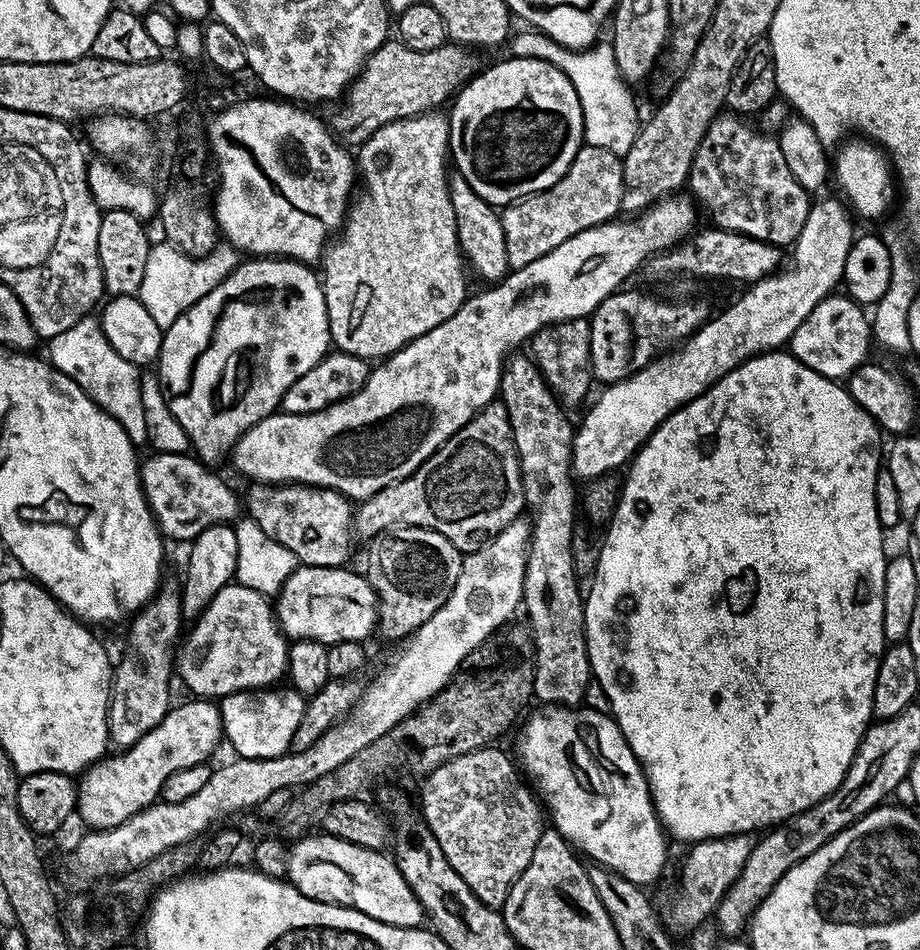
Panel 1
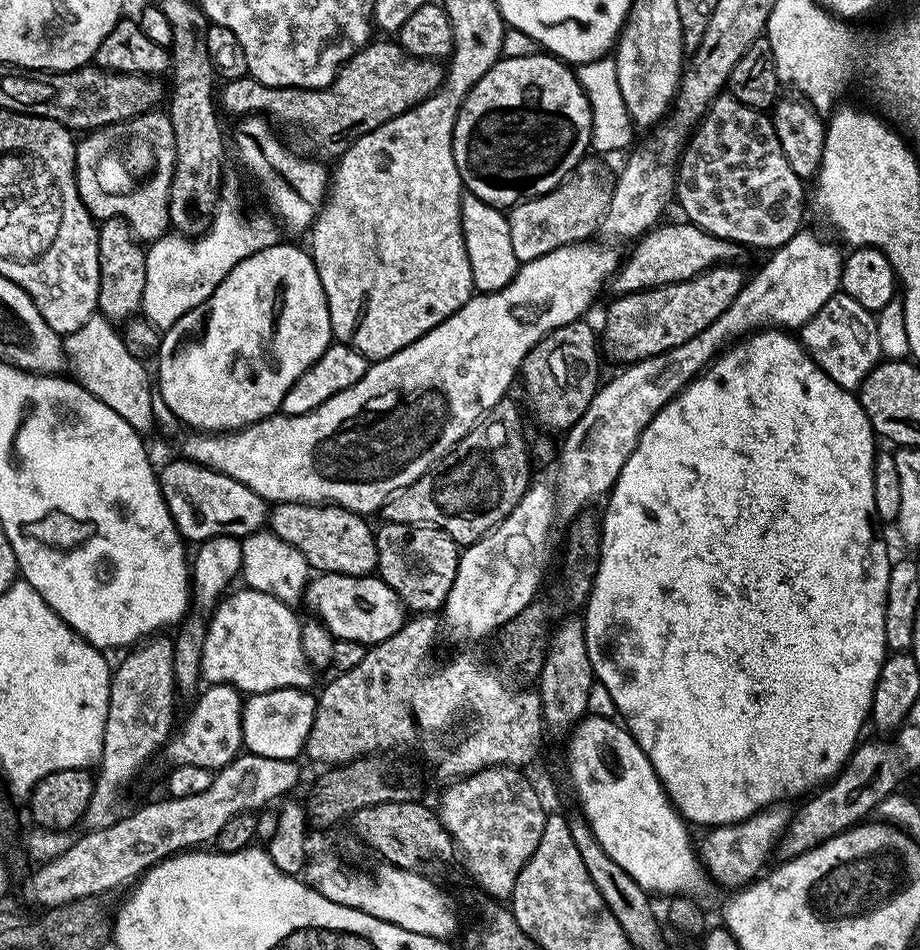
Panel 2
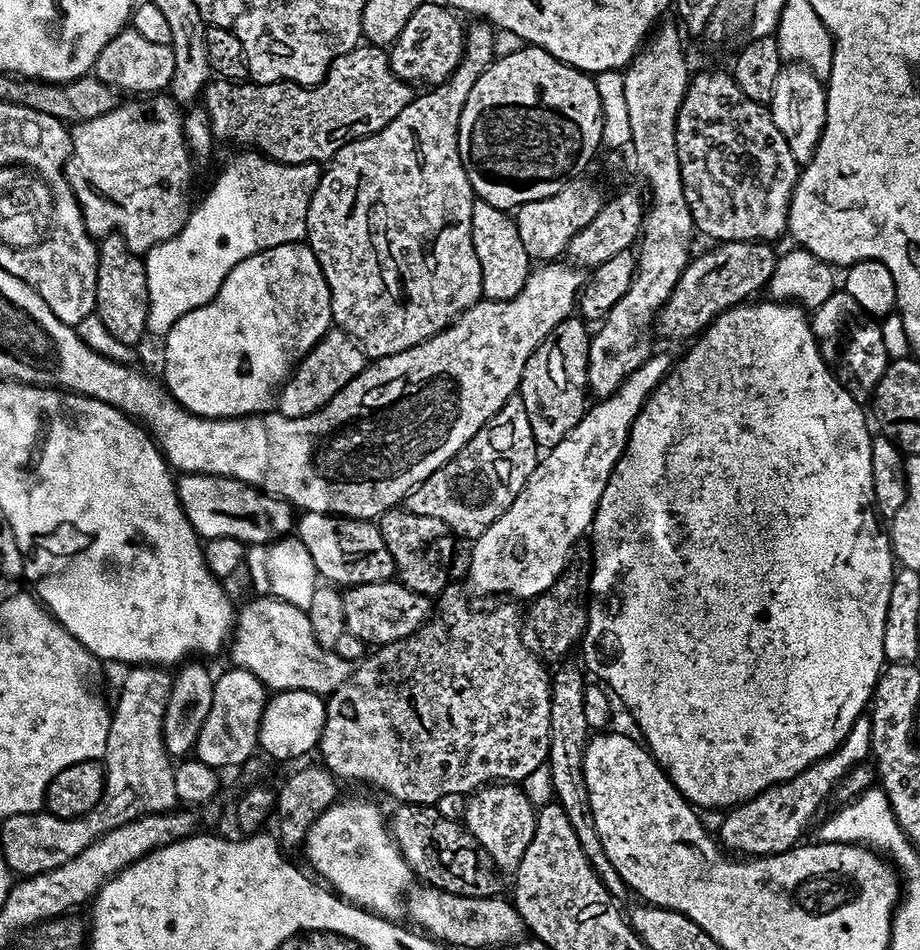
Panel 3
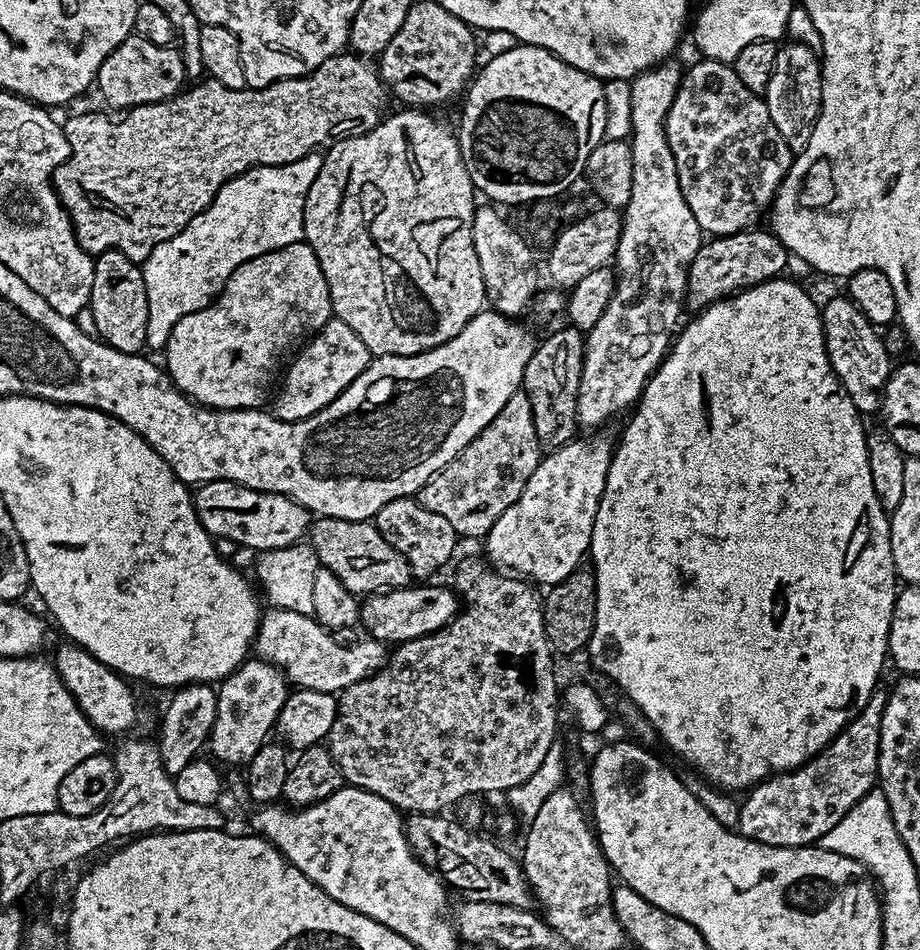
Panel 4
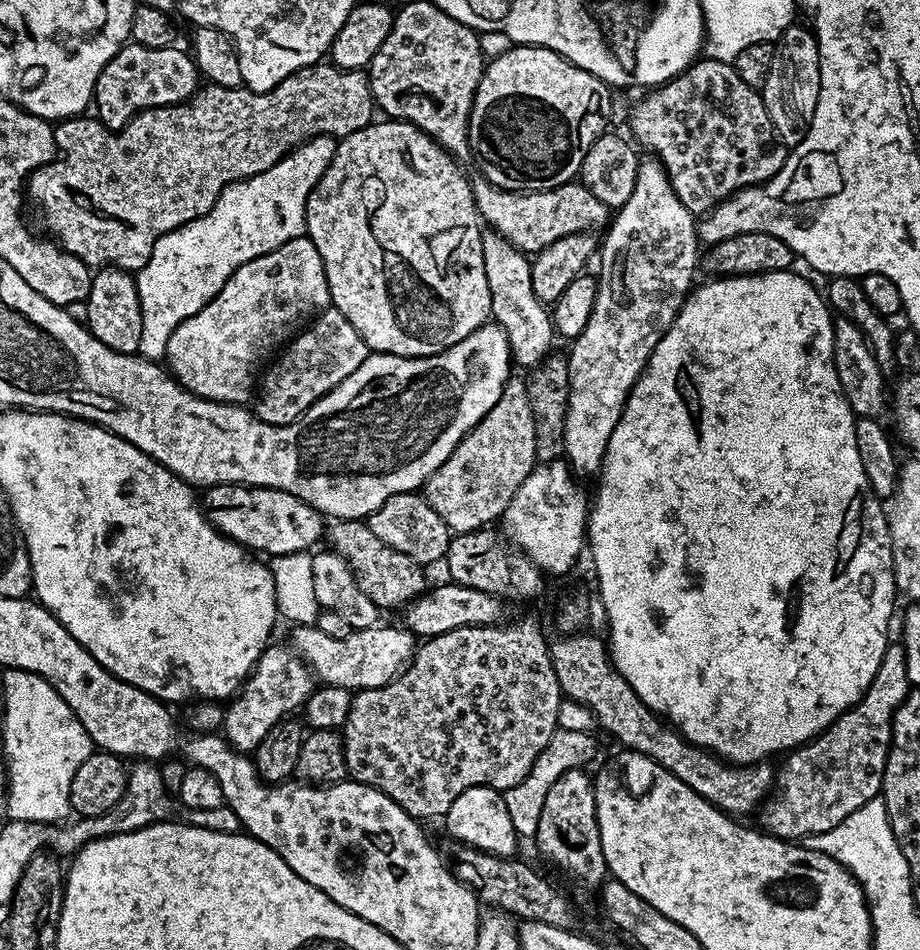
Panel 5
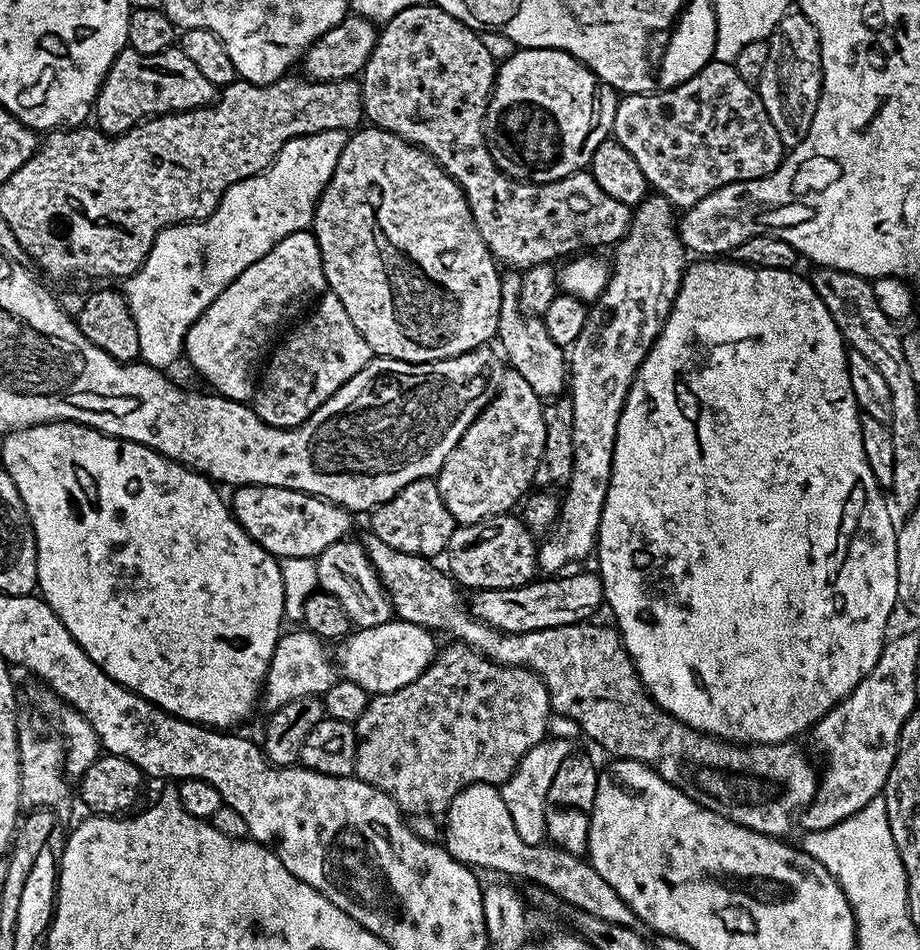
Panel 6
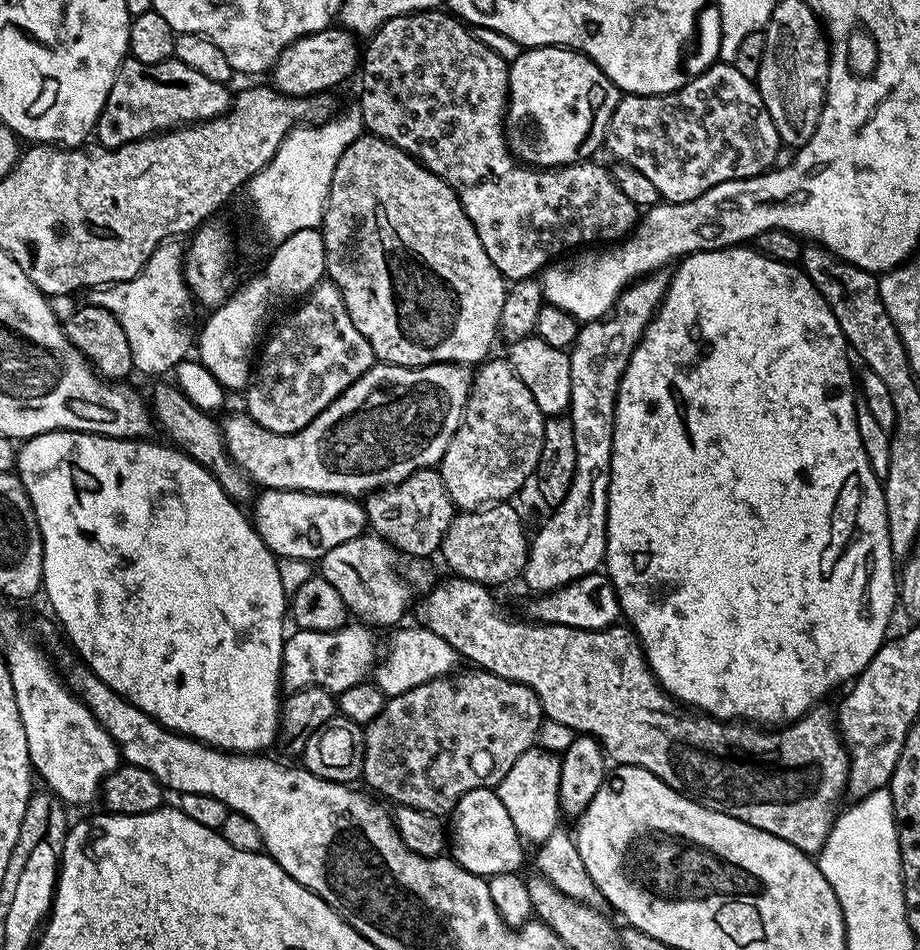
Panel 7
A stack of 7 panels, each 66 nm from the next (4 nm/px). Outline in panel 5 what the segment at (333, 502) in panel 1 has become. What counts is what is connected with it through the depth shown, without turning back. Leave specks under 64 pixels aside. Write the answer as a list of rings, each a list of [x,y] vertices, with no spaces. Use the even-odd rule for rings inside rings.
[[[336,520],[327,529],[326,540],[329,540],[331,551],[337,552],[352,568],[358,586],[374,601],[377,609],[403,609],[411,600],[418,599],[426,591],[424,584],[425,569],[410,554],[402,554],[402,550],[394,550],[394,546],[386,546],[374,530],[364,520]]]

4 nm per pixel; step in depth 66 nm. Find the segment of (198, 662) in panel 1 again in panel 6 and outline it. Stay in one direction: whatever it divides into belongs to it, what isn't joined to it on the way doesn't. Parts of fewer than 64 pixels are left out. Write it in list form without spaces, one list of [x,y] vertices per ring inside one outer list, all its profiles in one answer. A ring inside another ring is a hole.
[[[399,618],[373,628],[349,631],[334,648],[334,663],[343,679],[362,686],[372,696],[390,694],[423,674],[432,665],[438,651],[437,637],[429,629]]]

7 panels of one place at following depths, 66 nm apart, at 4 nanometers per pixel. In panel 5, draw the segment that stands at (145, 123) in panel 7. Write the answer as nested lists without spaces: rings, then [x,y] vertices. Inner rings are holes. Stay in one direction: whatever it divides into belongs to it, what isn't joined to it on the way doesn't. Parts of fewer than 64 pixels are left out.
[[[127,43],[106,62],[96,83],[94,93],[95,115],[101,124],[119,130],[136,115],[147,108],[161,108],[167,104],[180,104],[197,91],[196,64],[187,51],[179,52],[176,46],[147,48],[141,44]]]

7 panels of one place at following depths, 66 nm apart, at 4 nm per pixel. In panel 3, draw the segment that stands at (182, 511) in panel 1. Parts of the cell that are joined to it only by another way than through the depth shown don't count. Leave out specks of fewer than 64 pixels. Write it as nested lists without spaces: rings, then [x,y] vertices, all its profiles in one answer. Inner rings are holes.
[[[185,472],[176,480],[176,493],[190,526],[194,526],[194,530],[205,541],[229,536],[235,540],[241,540],[245,546],[255,546],[287,537],[294,528],[293,505],[286,500],[270,496],[267,492],[252,487],[251,484],[232,480],[229,476],[207,476],[201,472]]]

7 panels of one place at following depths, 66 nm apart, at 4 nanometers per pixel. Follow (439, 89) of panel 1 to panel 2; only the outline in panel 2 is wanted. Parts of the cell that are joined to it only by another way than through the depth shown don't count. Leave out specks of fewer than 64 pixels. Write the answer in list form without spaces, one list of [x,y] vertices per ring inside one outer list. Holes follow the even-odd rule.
[[[380,39],[384,40],[369,42],[366,47],[355,52],[340,67],[340,72],[333,78],[332,83],[324,88],[275,88],[246,75],[241,80],[230,80],[223,85],[224,93],[222,88],[218,96],[219,103],[225,113],[233,112],[236,118],[259,114],[277,125],[285,124],[288,128],[297,128],[298,131],[308,135],[308,140],[314,147],[321,148],[324,152],[330,151],[331,148],[339,149],[341,146],[347,146],[359,136],[365,136],[370,130],[398,118],[406,110],[418,106],[426,98],[433,96],[444,81],[445,69],[437,61],[410,56],[399,43],[392,41],[391,44],[388,41],[391,39]]]

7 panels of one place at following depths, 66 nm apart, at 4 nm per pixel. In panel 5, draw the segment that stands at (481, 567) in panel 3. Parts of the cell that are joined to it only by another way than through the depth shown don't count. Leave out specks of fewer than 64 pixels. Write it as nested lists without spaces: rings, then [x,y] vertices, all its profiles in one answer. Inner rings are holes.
[[[541,463],[533,468],[526,482],[518,486],[502,517],[503,531],[509,541],[549,575],[568,573],[579,558],[580,551],[586,548],[586,533],[590,528],[590,496],[580,492],[575,478],[567,463]]]

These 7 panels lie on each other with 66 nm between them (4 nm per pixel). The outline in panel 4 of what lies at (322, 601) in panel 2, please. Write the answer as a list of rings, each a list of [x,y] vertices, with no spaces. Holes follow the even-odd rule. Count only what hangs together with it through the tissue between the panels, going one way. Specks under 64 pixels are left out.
[[[436,582],[421,583],[424,584],[421,588],[416,588],[417,586],[390,588],[365,595],[360,604],[359,618],[359,623],[364,624],[363,631],[373,640],[395,646],[404,643],[405,640],[422,638],[440,628],[447,628],[449,622],[456,617],[458,596],[451,587],[439,588],[432,583]]]

